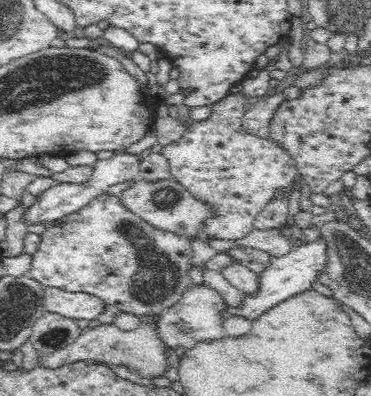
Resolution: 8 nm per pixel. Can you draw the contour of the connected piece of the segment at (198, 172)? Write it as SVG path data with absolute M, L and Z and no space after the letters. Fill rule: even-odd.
M228 92L228 94L226 94L222 100L218 100L218 102L212 102L212 104L208 104L206 106L208 107L208 111L210 111L210 116L208 116L208 118L204 118L204 120L184 120L186 130L184 130L184 134L182 134L182 138L180 138L178 142L172 142L167 145L159 145L156 147L156 152L160 153L163 158L166 158L167 164L169 165L168 171L170 171L170 175L182 183L182 186L186 188L186 190L193 192L194 196L198 196L200 200L209 202L211 206L215 208L215 217L213 218L214 224L212 224L212 230L207 232L207 236L211 236L212 239L244 238L244 236L246 236L246 234L248 234L248 232L250 232L250 230L253 228L252 222L254 222L254 216L256 216L256 214L262 210L262 206L264 206L264 204L270 200L270 196L274 194L274 190L276 190L277 187L285 186L285 188L282 189L284 192L284 190L292 187L293 184L290 182L296 178L297 174L297 165L294 163L294 160L291 158L291 156L284 151L284 149L280 148L280 146L276 145L276 143L271 142L270 140L254 136L250 134L250 132L244 130L240 119L246 112L245 102L245 94L240 92Z

